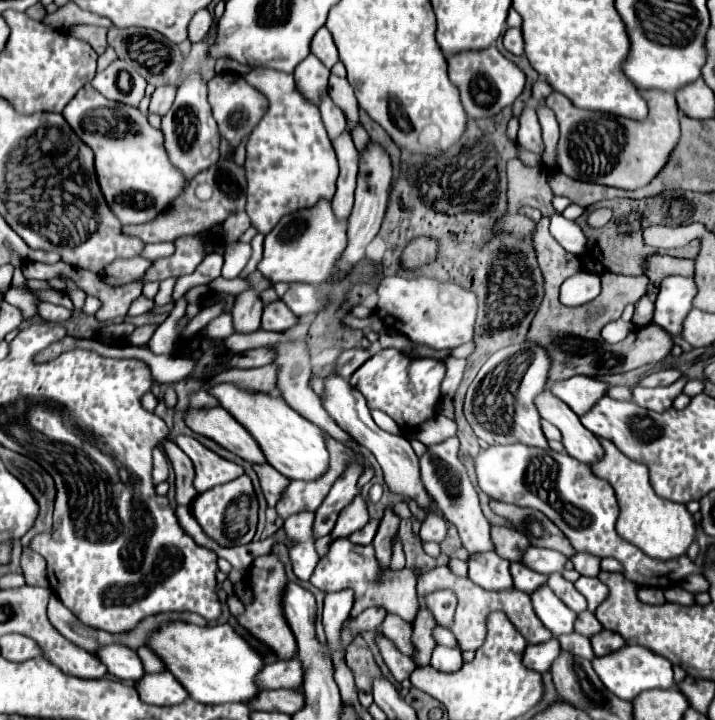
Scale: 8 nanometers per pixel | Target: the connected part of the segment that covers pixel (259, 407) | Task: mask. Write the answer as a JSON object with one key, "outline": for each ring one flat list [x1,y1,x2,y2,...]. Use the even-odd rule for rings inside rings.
{"outline":[[216,384,210,388,210,396,214,396,226,412,230,412,238,422,242,422,242,426,252,434,256,444,262,448,266,462,270,466,274,466,286,478,290,478,290,480,314,480,314,478,320,478,328,470,328,450,324,444,324,430,318,430,318,426,314,426,312,422,302,418,282,398,264,394,264,392,246,392,236,384]]}

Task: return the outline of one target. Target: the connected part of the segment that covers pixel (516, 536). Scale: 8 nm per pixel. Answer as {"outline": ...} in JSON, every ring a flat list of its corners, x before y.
{"outline":[[492,526,490,528,490,536,492,536,492,544,494,544,494,552,506,560,520,560,522,550,526,550,526,546,530,546,528,538,524,534,520,534,514,528,506,528,506,526]]}

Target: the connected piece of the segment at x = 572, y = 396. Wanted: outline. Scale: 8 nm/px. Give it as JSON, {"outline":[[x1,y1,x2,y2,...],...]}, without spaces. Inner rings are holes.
{"outline":[[574,376,562,382,554,382,550,386,552,394,564,400,578,416,584,416,588,410,592,410,600,398,606,396,610,384,590,378,590,376]]}

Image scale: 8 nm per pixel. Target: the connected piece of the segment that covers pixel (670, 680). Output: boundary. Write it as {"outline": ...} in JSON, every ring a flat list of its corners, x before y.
{"outline":[[622,646,616,652,610,652,606,656,594,658,592,660,592,668,598,674,598,678,602,680,602,684,616,694,622,700,632,700,636,694,640,694,642,690,650,690,650,688,672,688,674,684,674,676,672,676,672,664,646,650,644,646]]}

